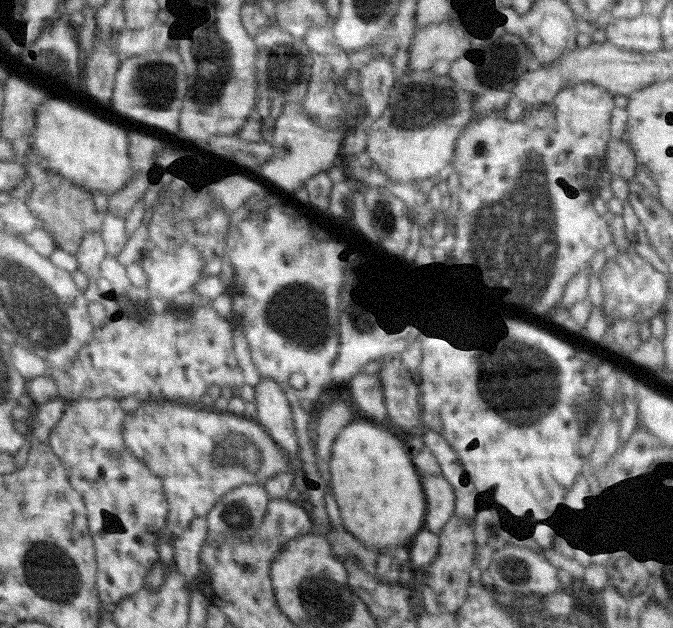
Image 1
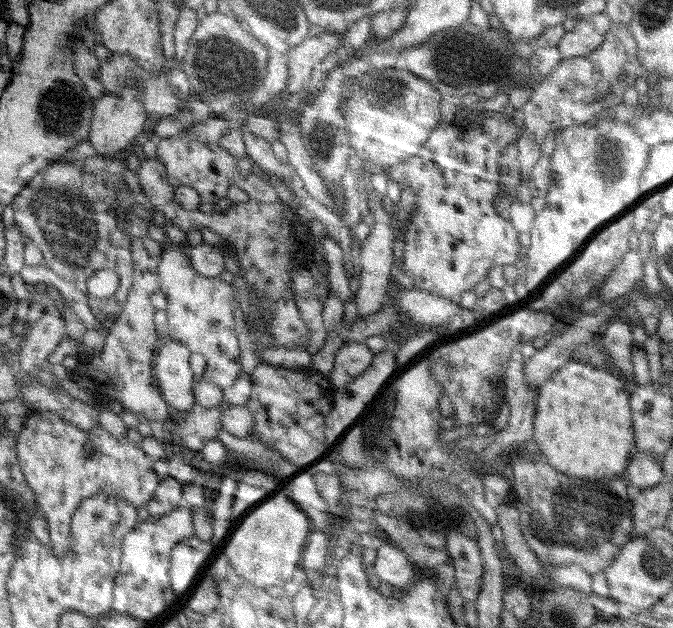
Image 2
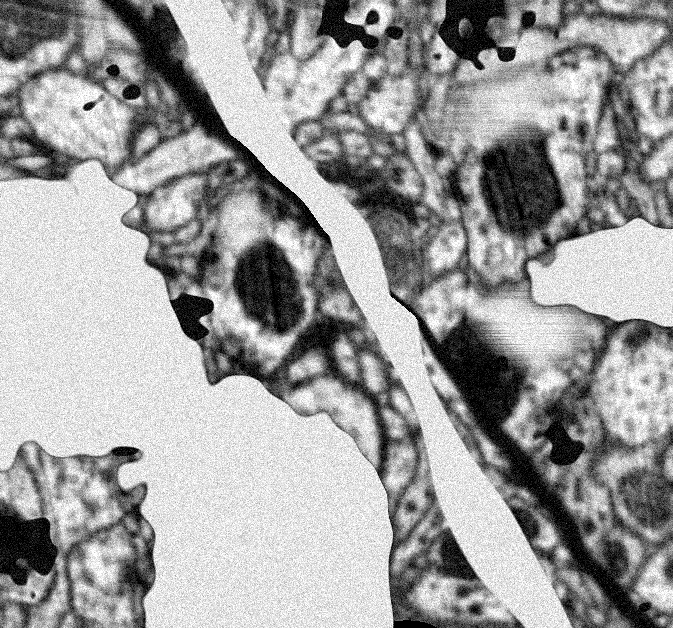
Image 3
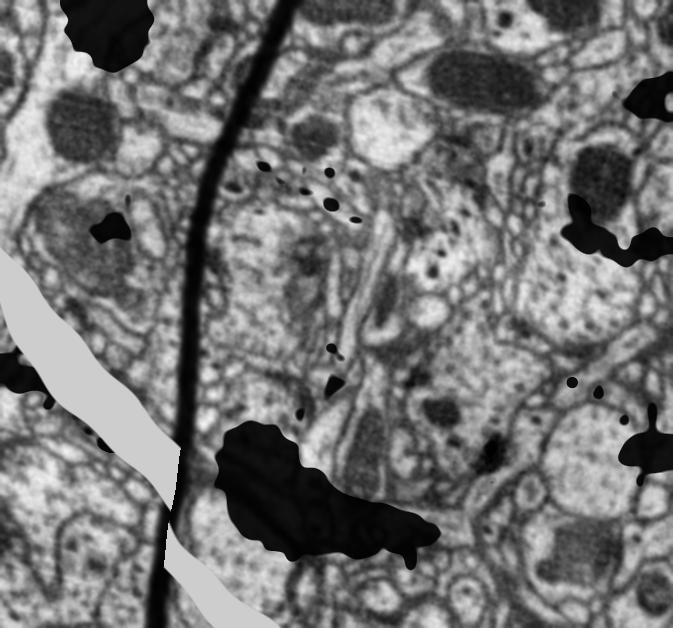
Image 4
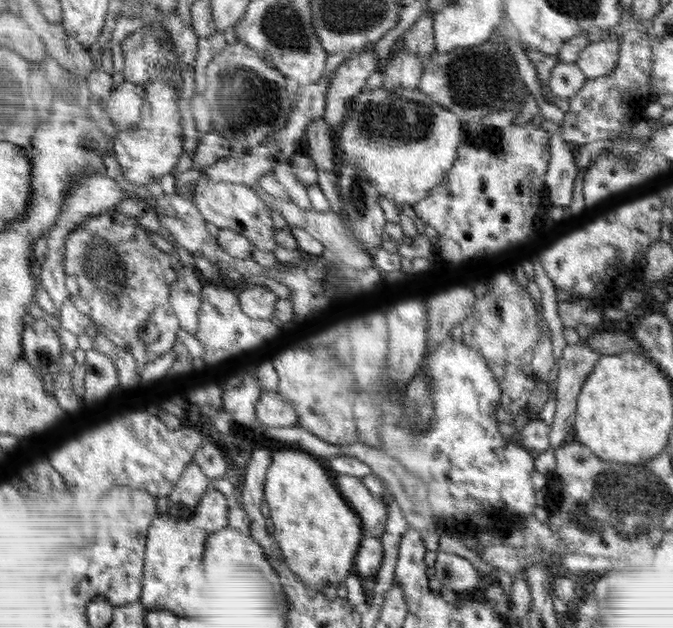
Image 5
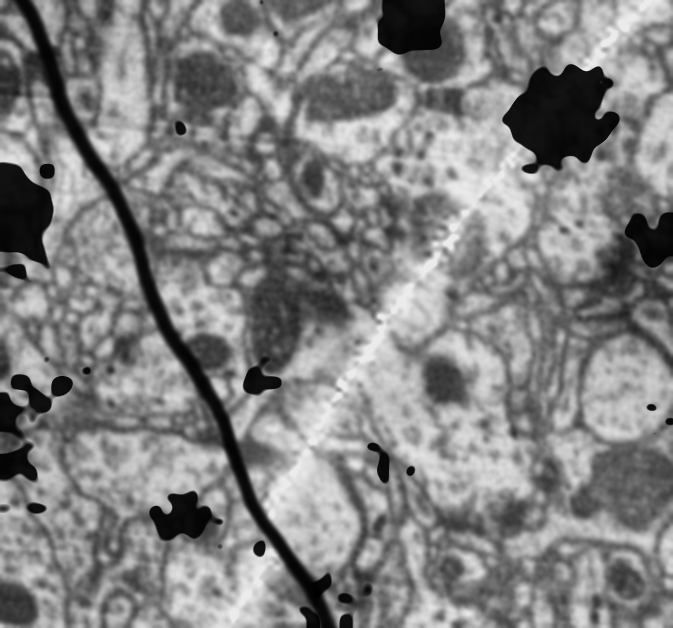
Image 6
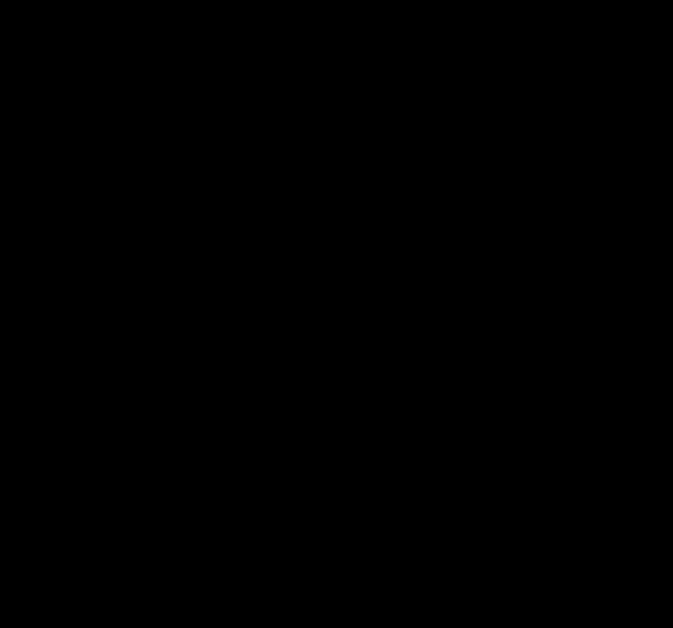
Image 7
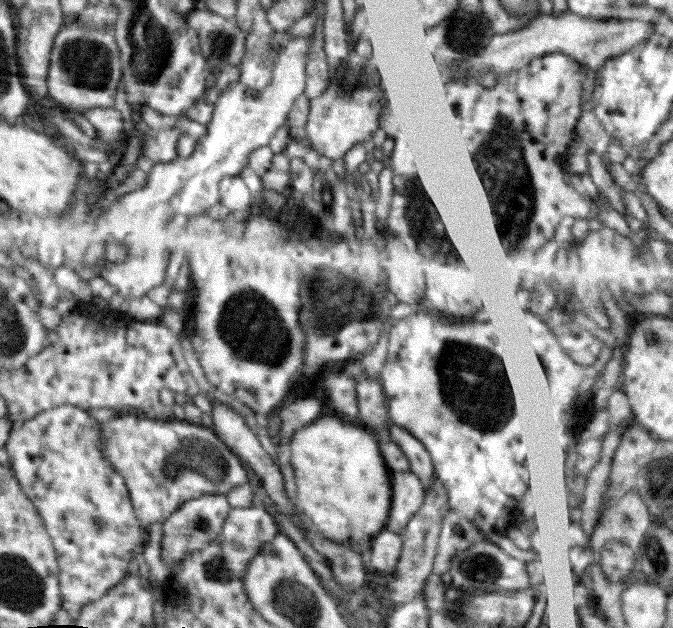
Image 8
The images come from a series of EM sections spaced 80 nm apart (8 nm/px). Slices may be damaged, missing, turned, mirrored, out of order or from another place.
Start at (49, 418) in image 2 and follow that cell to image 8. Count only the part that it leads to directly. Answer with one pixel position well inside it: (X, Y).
(163, 464)

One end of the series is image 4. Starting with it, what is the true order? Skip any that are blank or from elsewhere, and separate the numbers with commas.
4, 2, 5, 6, 1, 8, 3

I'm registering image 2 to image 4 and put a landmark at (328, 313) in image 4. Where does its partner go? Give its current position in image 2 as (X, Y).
(341, 306)

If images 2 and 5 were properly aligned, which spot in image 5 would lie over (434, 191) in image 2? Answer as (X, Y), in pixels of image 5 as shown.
(468, 222)

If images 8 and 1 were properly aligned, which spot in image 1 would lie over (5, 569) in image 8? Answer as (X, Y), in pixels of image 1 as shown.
(42, 559)

